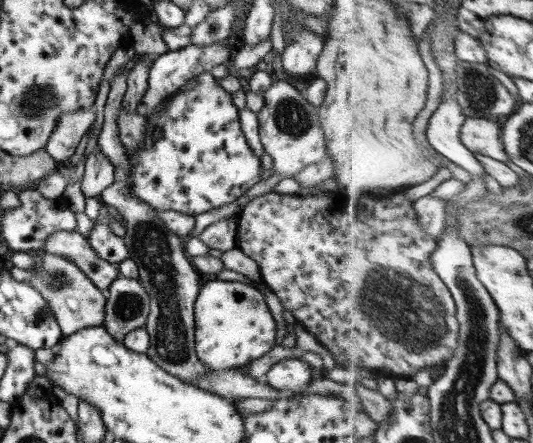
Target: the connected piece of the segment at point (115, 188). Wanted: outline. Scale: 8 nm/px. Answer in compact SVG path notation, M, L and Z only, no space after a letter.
M123 66L111 78L109 94L104 107L102 125L96 137L96 146L115 169L113 182L103 189L98 199L111 211L116 210L119 221L125 228L123 243L131 259L138 268L138 280L149 294L149 314L144 327L149 335L146 355L161 370L193 384L197 377L207 373L195 354L193 305L199 290L197 271L190 262L183 246L184 239L173 234L155 216L155 210L141 200L133 198L129 192L129 160L119 140L117 130L117 110L126 91L126 74Z

